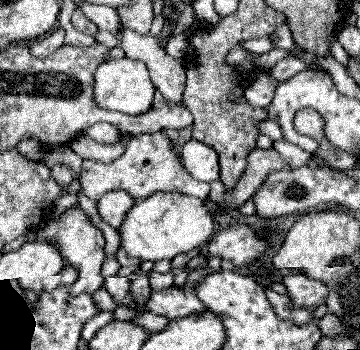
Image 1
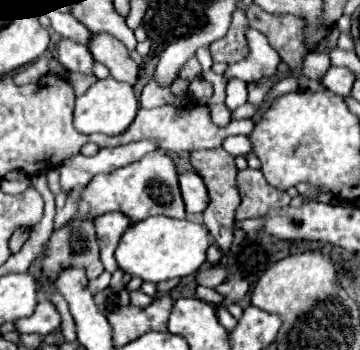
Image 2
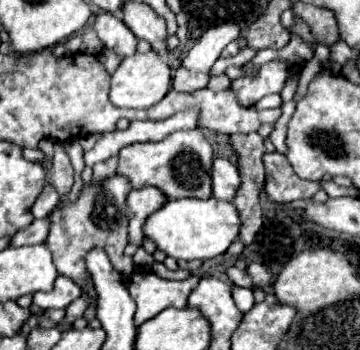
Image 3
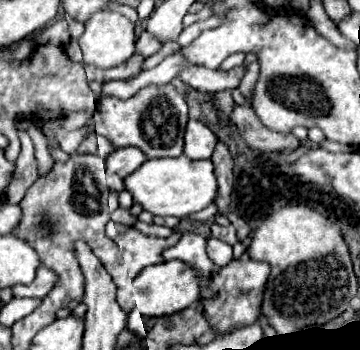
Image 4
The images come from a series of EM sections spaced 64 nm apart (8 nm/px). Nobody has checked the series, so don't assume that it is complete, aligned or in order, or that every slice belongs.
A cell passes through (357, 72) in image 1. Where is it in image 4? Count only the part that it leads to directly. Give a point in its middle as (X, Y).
(337, 8)

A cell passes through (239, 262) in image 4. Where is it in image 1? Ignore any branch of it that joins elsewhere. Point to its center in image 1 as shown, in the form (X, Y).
(304, 292)

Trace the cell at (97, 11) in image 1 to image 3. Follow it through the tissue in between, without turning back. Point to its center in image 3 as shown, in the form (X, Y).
(109, 0)

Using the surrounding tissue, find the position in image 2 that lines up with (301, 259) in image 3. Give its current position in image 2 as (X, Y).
(278, 270)

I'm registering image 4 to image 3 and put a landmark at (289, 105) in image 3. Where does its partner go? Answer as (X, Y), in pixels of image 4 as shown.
(258, 59)

